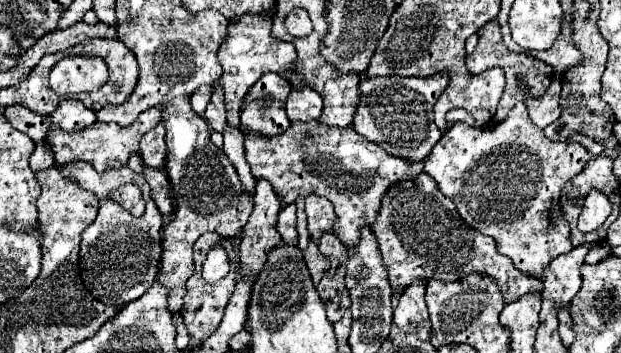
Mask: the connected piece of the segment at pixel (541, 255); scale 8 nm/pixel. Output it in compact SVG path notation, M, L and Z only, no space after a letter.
M516 102L506 120L498 122L496 128L472 128L466 122L454 122L440 138L438 146L428 154L424 162L424 172L432 176L444 196L454 204L462 220L466 220L474 230L492 236L496 240L498 252L512 258L514 268L526 276L540 278L544 268L560 254L568 254L572 246L570 226L560 210L560 192L564 184L584 170L590 160L586 148L576 142L552 142L544 136L538 126L534 126L526 114L526 106Z

